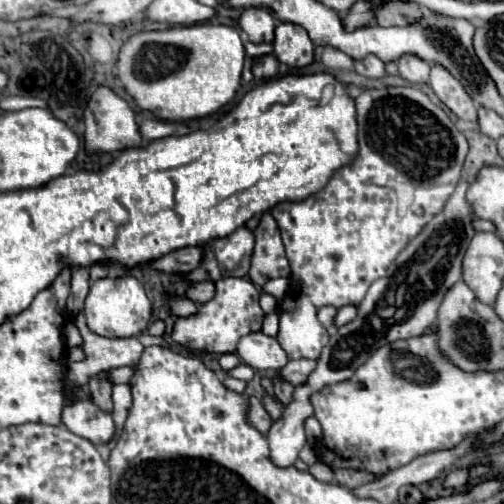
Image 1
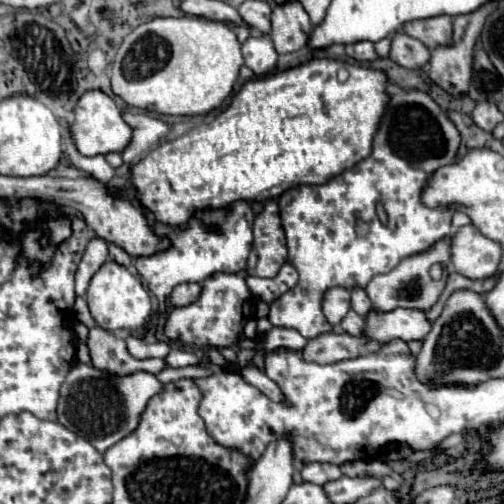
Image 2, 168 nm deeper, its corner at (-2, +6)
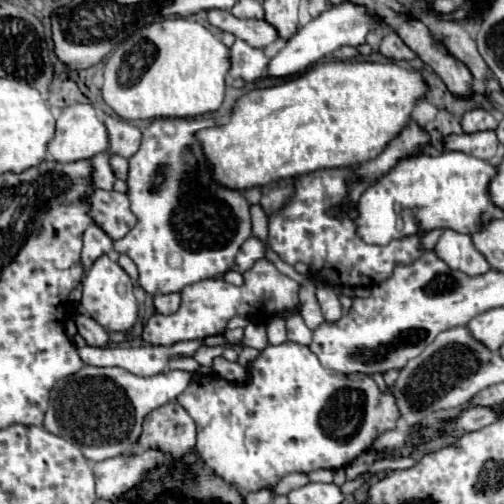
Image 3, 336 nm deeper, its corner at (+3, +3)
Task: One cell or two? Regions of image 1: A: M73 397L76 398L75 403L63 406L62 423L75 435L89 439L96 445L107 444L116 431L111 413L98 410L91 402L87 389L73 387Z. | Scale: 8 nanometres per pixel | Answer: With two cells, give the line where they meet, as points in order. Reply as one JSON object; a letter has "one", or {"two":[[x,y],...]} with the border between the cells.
{"A":"one"}

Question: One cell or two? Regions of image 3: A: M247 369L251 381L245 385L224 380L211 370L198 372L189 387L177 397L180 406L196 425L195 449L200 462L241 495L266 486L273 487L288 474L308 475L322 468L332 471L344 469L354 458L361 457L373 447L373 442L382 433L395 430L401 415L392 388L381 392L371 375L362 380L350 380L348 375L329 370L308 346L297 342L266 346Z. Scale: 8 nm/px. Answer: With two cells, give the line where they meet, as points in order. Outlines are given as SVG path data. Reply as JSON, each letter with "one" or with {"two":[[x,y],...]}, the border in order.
{"A":"one"}

